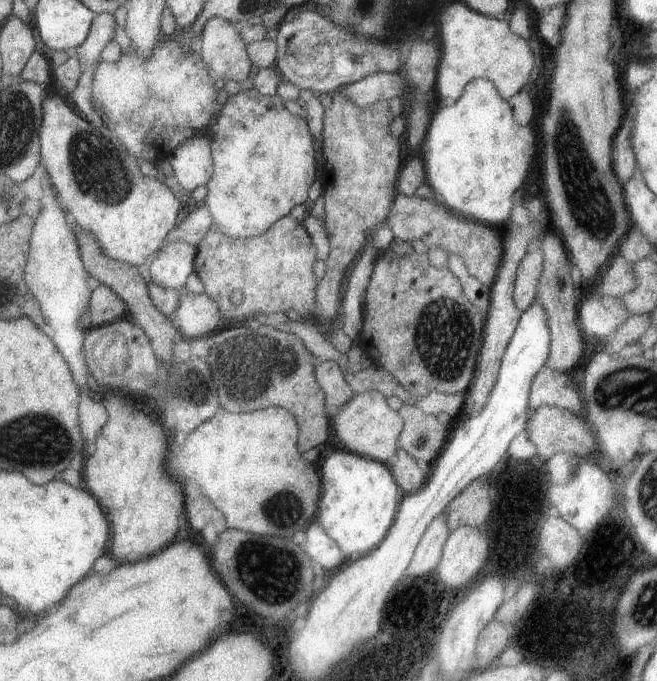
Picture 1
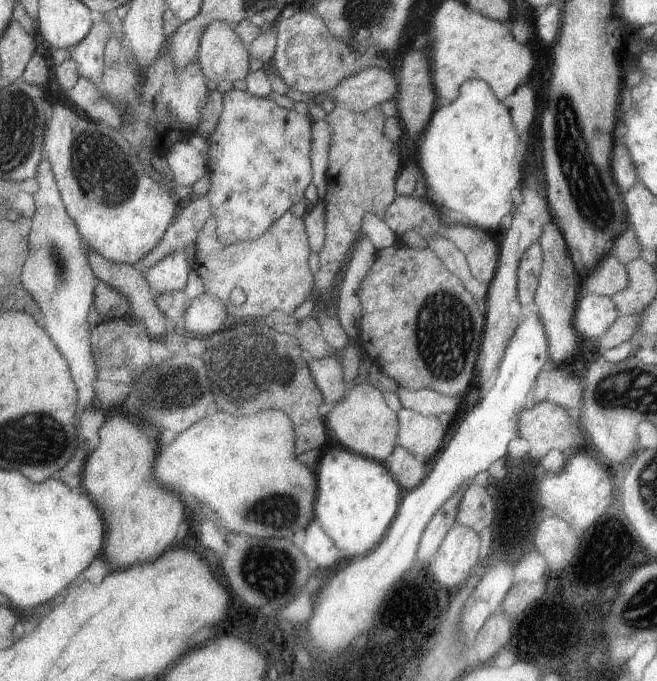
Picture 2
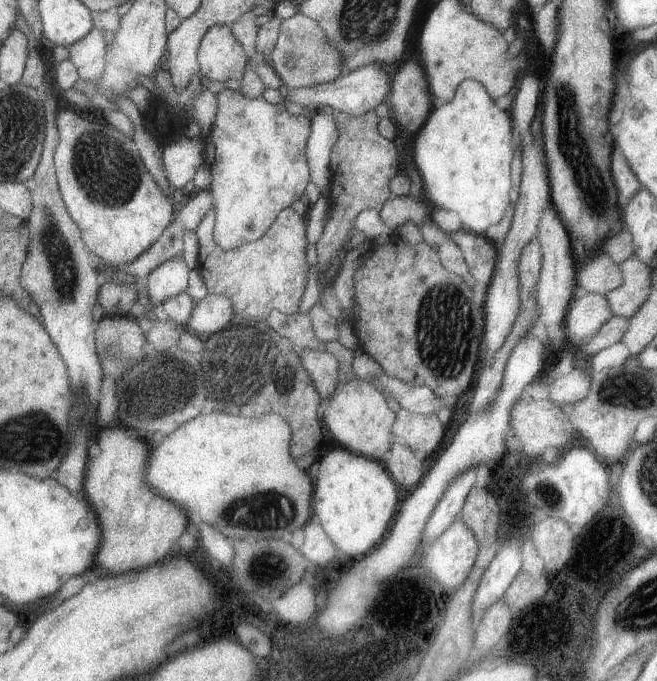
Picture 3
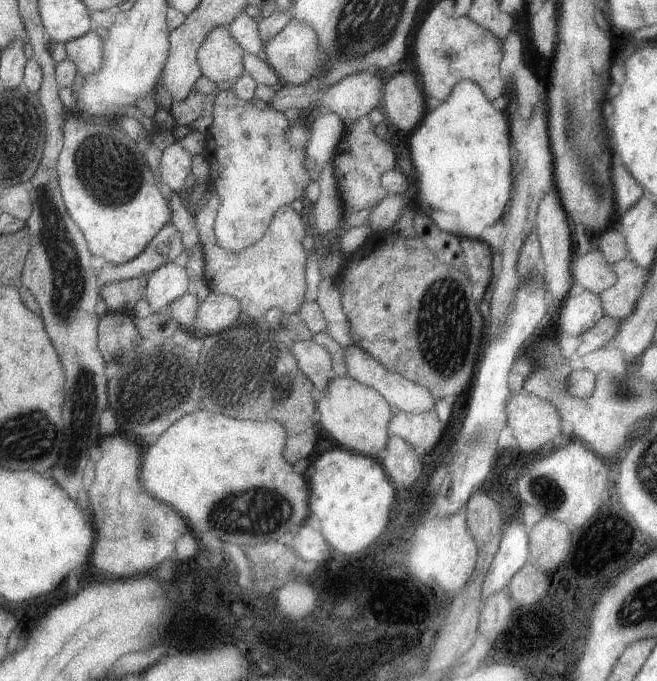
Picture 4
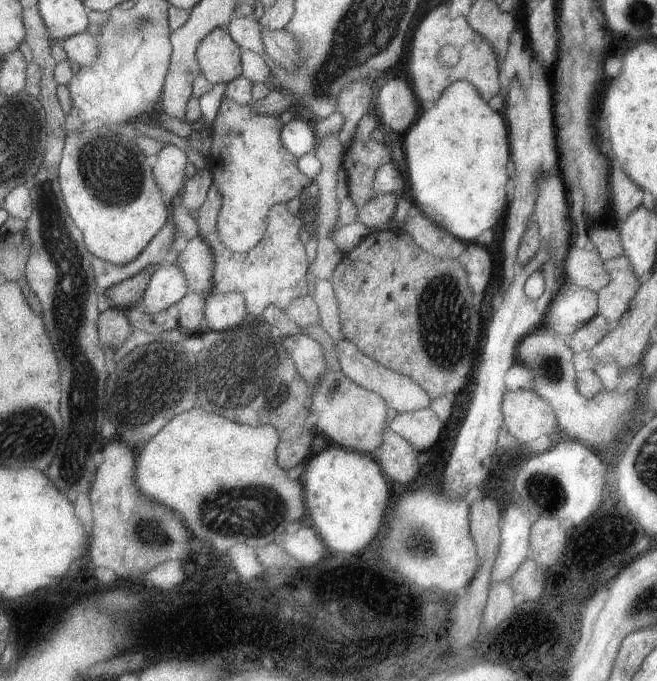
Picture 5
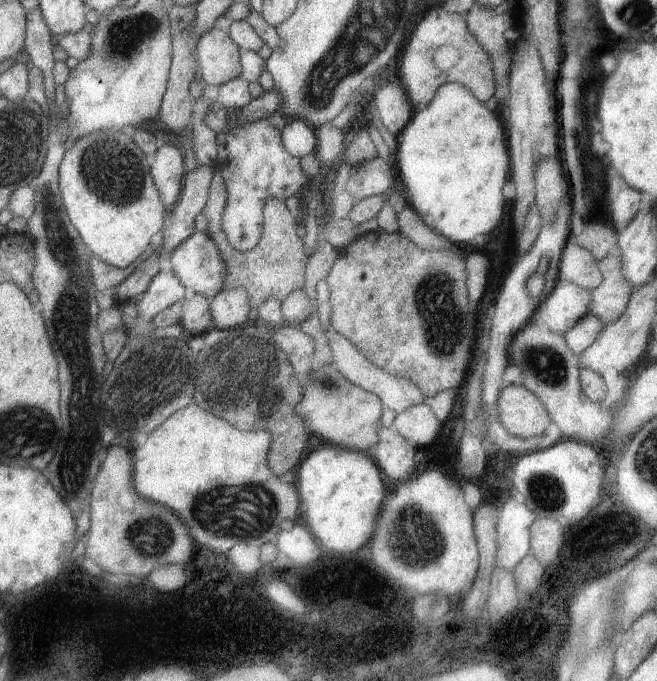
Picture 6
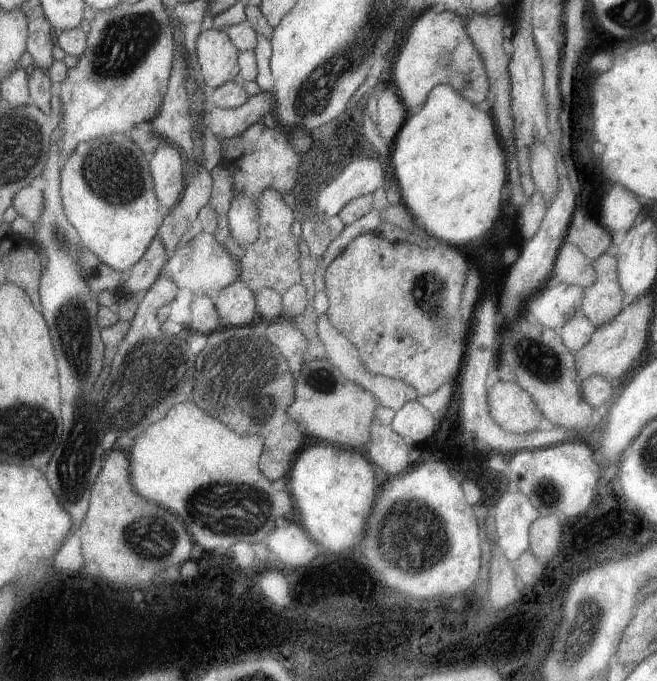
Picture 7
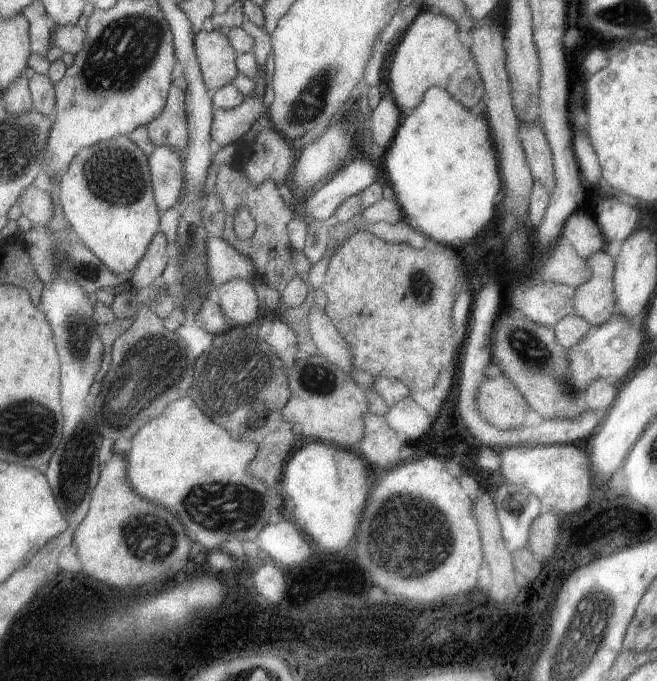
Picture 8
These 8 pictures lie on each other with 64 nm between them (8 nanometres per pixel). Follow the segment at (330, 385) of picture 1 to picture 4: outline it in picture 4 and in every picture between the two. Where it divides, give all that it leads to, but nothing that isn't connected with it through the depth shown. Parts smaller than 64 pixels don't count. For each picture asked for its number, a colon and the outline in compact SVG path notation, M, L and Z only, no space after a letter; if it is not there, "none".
2: M307 356L309 372L323 394L323 402L339 402L347 386L343 382L343 366L337 358L309 358Z
3: M295 348L295 350L299 354L299 360L301 360L307 376L313 380L321 400L329 400L335 386L339 384L339 362L337 362L337 358L333 354L329 354L329 352L325 352L325 350L299 350L299 348Z
4: M313 340L287 342L287 344L289 344L289 350L291 350L293 358L297 360L297 366L303 372L303 376L311 380L315 394L325 390L325 386L329 384L329 380L333 376L331 374L333 360L329 358L329 352Z

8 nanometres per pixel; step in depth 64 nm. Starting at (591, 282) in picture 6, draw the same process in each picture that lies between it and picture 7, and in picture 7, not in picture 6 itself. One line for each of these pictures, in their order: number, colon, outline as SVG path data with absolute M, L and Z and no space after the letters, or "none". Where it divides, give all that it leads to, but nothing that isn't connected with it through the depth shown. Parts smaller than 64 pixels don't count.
7: M563 240L561 248L557 250L551 274L549 274L549 284L551 286L569 284L569 286L587 288L595 280L597 280L597 276L595 276L591 262L579 252L579 248L575 244L569 244Z

